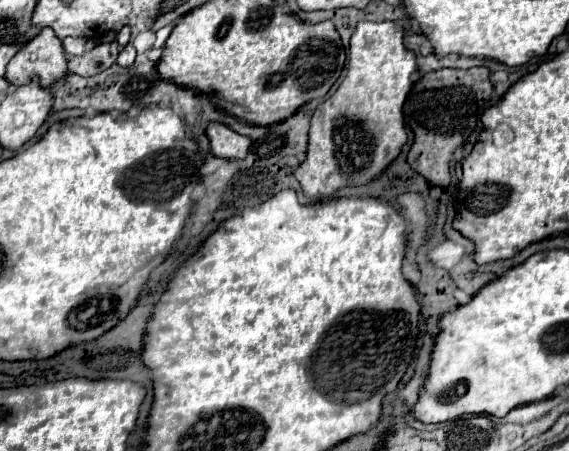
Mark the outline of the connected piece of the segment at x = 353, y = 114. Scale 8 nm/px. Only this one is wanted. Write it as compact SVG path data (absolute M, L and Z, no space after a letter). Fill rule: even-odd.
M360 22L356 26L348 74L340 88L316 108L306 160L294 172L306 196L330 196L344 186L366 186L396 160L406 144L402 106L414 72L416 56L404 48L398 24ZM352 124L360 130L352 130Z

